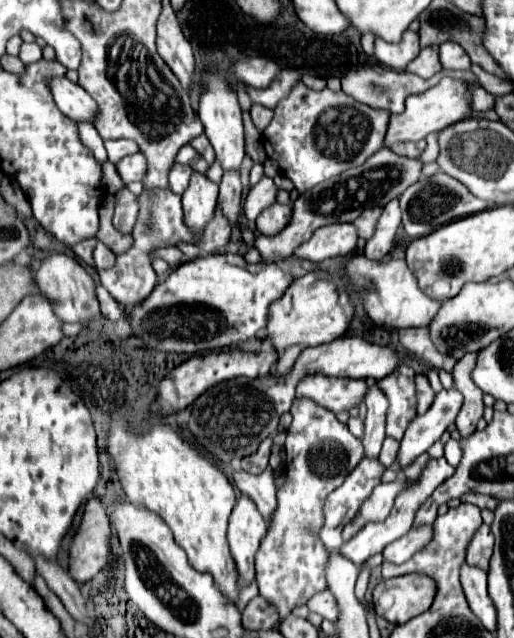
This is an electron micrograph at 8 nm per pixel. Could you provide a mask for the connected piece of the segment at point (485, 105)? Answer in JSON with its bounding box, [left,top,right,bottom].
[473,87,495,111]

